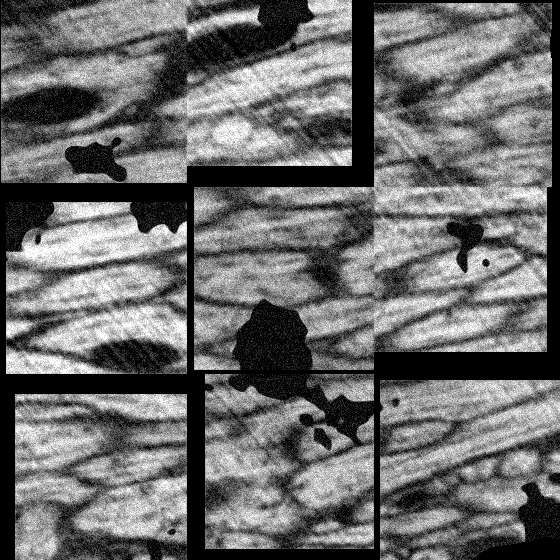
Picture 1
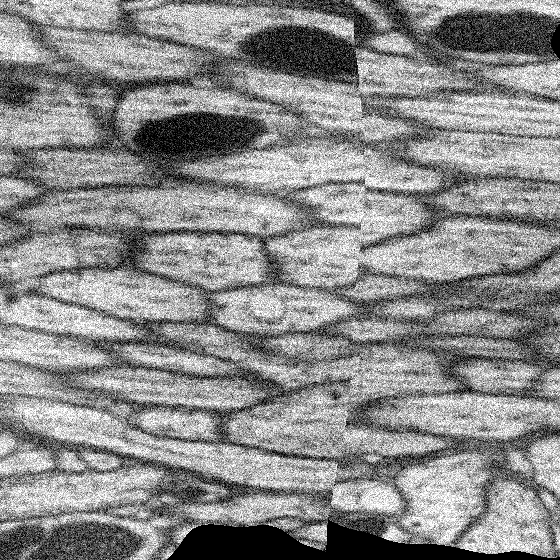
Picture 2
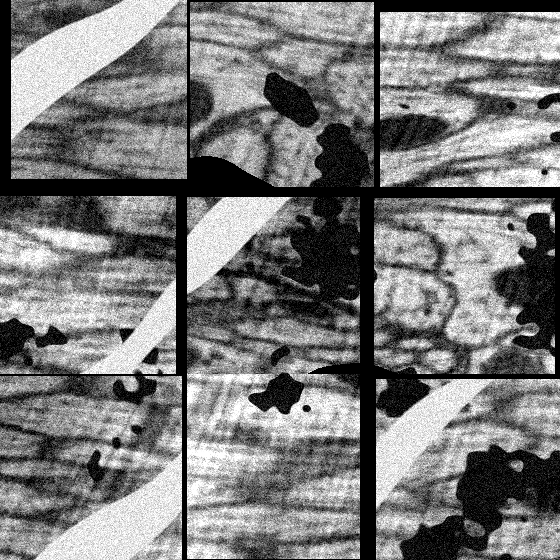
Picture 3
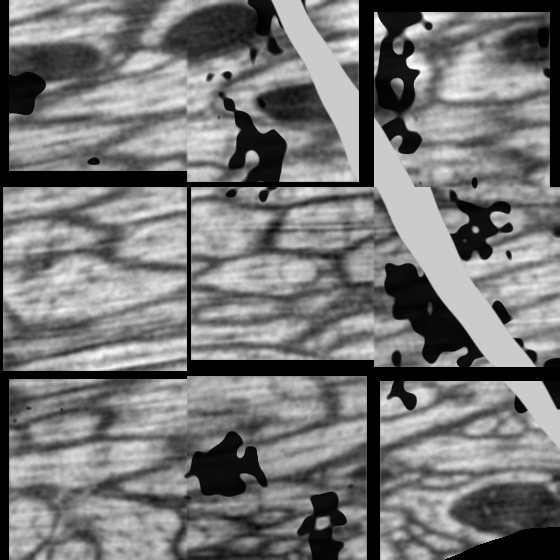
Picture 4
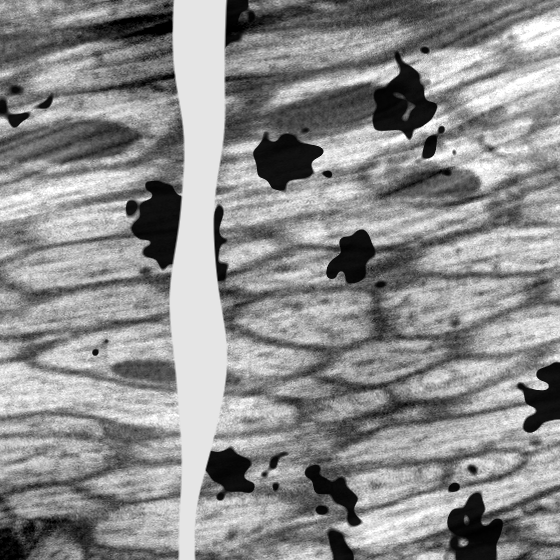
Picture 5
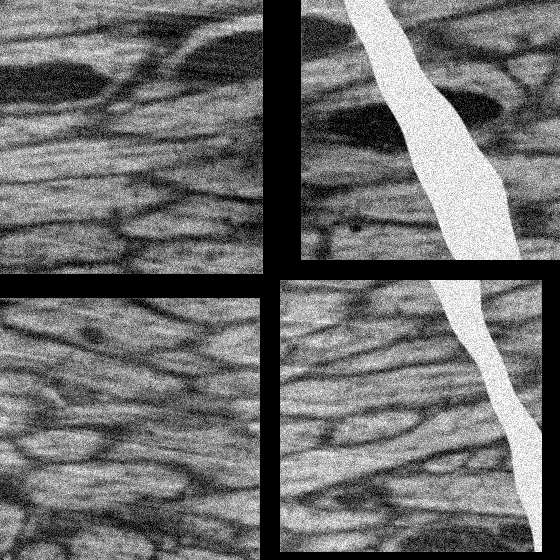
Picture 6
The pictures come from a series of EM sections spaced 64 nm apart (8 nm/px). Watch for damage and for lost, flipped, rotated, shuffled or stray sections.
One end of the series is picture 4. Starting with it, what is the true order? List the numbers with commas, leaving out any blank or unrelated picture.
4, 2, 6, 5, 1, 3

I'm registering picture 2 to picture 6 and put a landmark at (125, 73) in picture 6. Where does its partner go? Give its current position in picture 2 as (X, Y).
(410, 25)

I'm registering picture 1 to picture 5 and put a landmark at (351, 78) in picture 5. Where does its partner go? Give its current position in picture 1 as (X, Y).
(222, 18)

